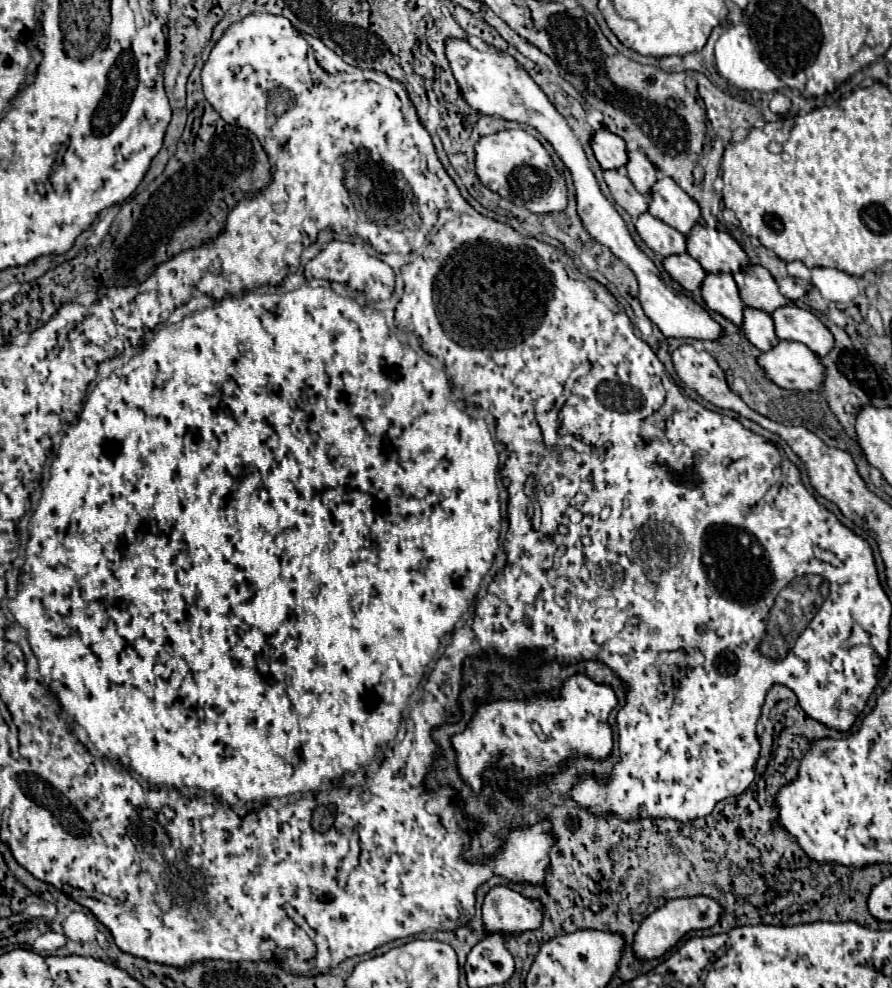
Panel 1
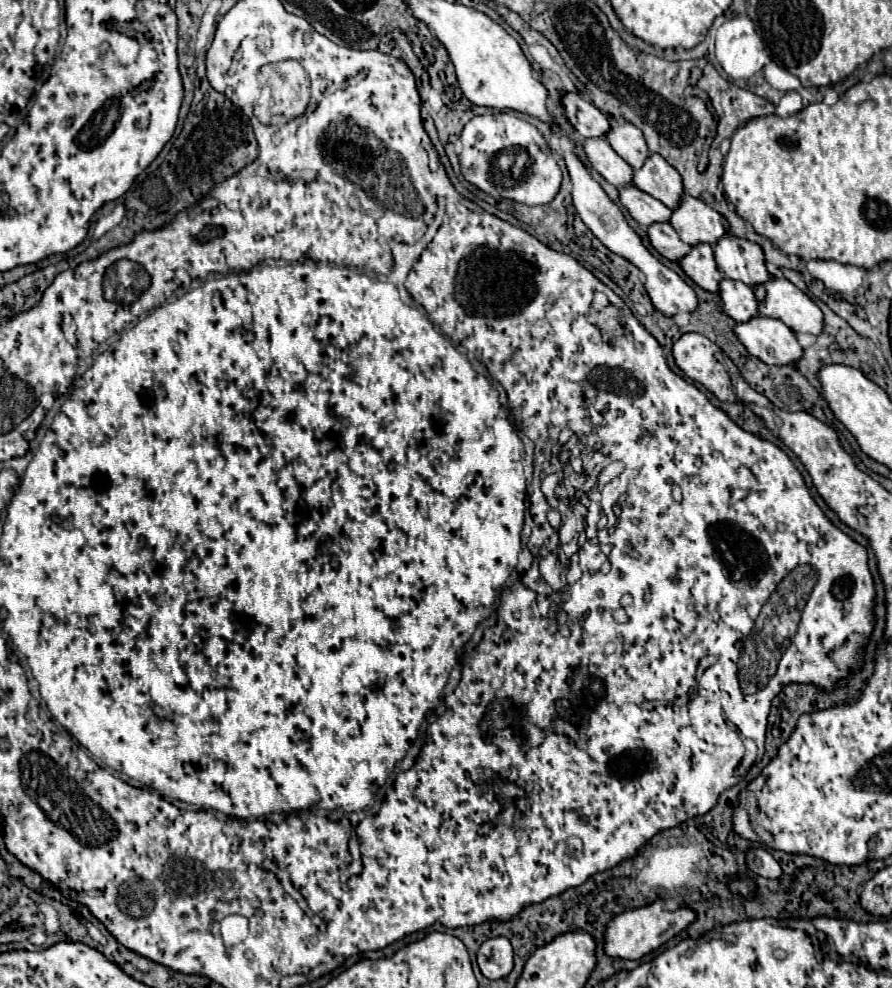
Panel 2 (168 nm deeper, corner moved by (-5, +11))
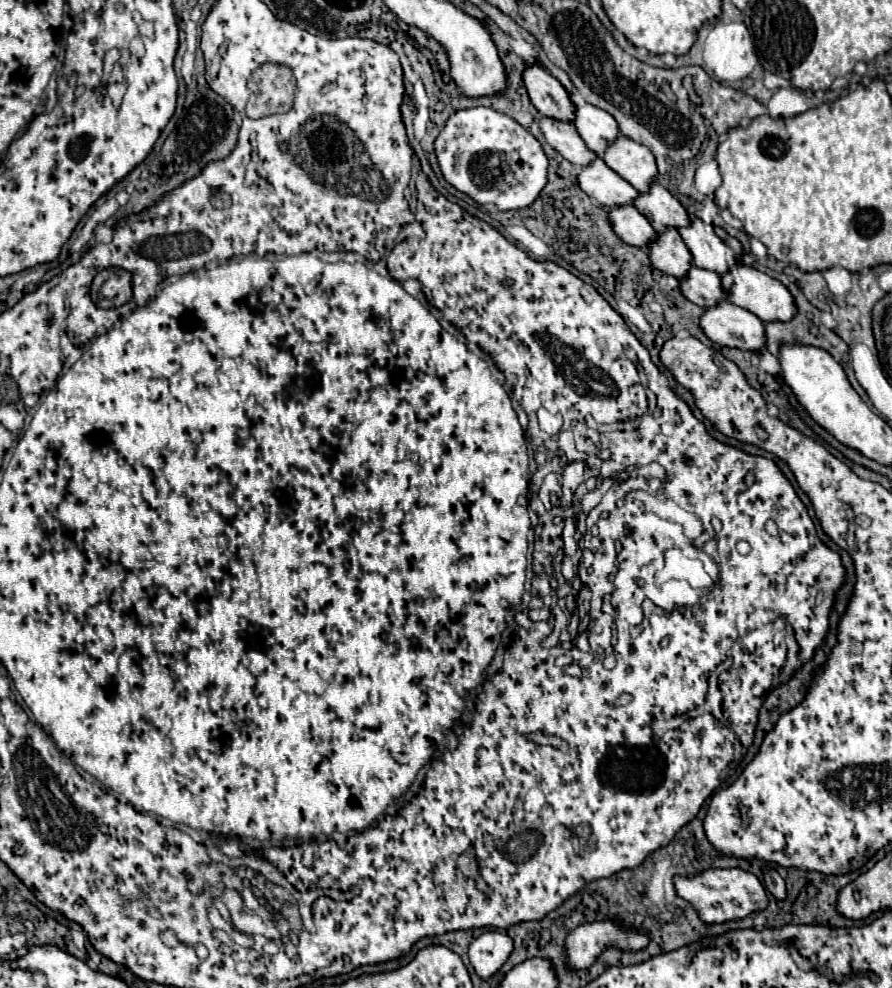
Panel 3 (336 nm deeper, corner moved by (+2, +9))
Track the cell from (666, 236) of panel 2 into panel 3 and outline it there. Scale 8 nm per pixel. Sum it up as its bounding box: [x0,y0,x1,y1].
[608,205,658,249]

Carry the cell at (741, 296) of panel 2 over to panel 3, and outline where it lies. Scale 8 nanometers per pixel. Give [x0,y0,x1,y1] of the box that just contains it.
[680,267,726,309]

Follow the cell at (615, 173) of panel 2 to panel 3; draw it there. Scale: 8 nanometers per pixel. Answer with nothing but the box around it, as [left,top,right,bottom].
[540,117,596,167]

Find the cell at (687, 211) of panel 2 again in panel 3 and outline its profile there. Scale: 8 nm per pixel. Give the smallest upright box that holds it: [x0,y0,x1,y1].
[634,183,690,229]

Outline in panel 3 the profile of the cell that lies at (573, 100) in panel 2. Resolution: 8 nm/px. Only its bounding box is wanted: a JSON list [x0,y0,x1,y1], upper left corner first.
[524,65,574,121]

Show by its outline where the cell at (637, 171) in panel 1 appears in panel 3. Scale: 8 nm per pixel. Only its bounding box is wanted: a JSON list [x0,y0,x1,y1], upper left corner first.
[574,101,620,157]

